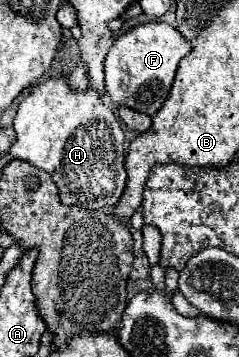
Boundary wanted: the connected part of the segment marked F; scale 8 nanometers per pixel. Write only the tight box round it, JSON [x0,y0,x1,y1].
[105,23,191,117]

